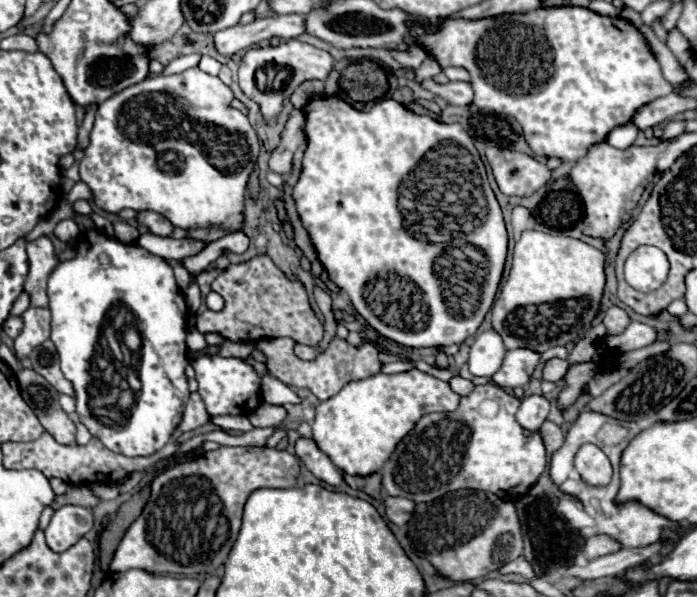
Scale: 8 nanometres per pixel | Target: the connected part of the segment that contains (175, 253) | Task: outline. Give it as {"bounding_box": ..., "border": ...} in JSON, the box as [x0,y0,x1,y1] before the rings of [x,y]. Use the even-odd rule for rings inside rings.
{"bounding_box":[136,234,206,260],"border":[[[142,234],[136,242],[138,246],[142,246],[148,252],[154,252],[156,256],[164,258],[164,260],[184,260],[190,256],[196,256],[206,244],[202,240],[194,240],[194,238],[162,238],[156,234]]]}

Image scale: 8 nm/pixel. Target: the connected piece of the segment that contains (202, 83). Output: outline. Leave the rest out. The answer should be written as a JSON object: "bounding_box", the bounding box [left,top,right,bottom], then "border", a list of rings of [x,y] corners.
{"bounding_box":[80,66,258,230],"border":[[[198,66],[196,68],[188,68],[180,74],[172,74],[172,76],[154,76],[154,78],[146,78],[140,84],[134,84],[132,88],[126,88],[124,92],[118,92],[116,96],[112,96],[112,100],[106,100],[104,104],[98,106],[96,112],[96,120],[94,120],[94,128],[90,132],[90,144],[84,150],[84,158],[80,160],[80,178],[90,186],[92,194],[94,194],[94,204],[98,208],[102,208],[108,214],[116,214],[122,208],[132,208],[132,210],[154,210],[162,216],[166,216],[176,228],[182,230],[192,230],[192,228],[210,228],[210,226],[218,226],[222,230],[242,230],[244,226],[244,200],[246,200],[246,186],[250,180],[250,174],[256,166],[258,160],[258,138],[254,128],[250,126],[248,118],[238,110],[232,108],[230,102],[234,100],[234,94],[230,90],[230,86],[226,86],[218,76],[210,76],[204,74]]]}

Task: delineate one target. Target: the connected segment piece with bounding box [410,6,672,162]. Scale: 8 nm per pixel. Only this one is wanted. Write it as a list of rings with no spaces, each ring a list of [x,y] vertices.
[[[560,6],[484,20],[456,18],[446,20],[436,34],[416,26],[410,30],[442,68],[462,66],[470,72],[474,104],[480,110],[514,116],[534,154],[556,156],[564,162],[576,162],[590,146],[604,142],[612,128],[628,124],[638,108],[672,92],[644,36],[626,20],[616,18],[614,22],[614,18],[600,16],[588,8]]]

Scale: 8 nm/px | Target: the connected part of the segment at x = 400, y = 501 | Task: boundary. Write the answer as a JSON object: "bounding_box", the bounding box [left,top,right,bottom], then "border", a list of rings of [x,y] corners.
{"bounding_box":[384,498,416,526],"border":[[[386,498],[384,506],[386,506],[386,516],[396,526],[406,526],[408,520],[412,518],[414,508],[416,508],[416,504],[412,500],[408,500],[408,498]]]}

